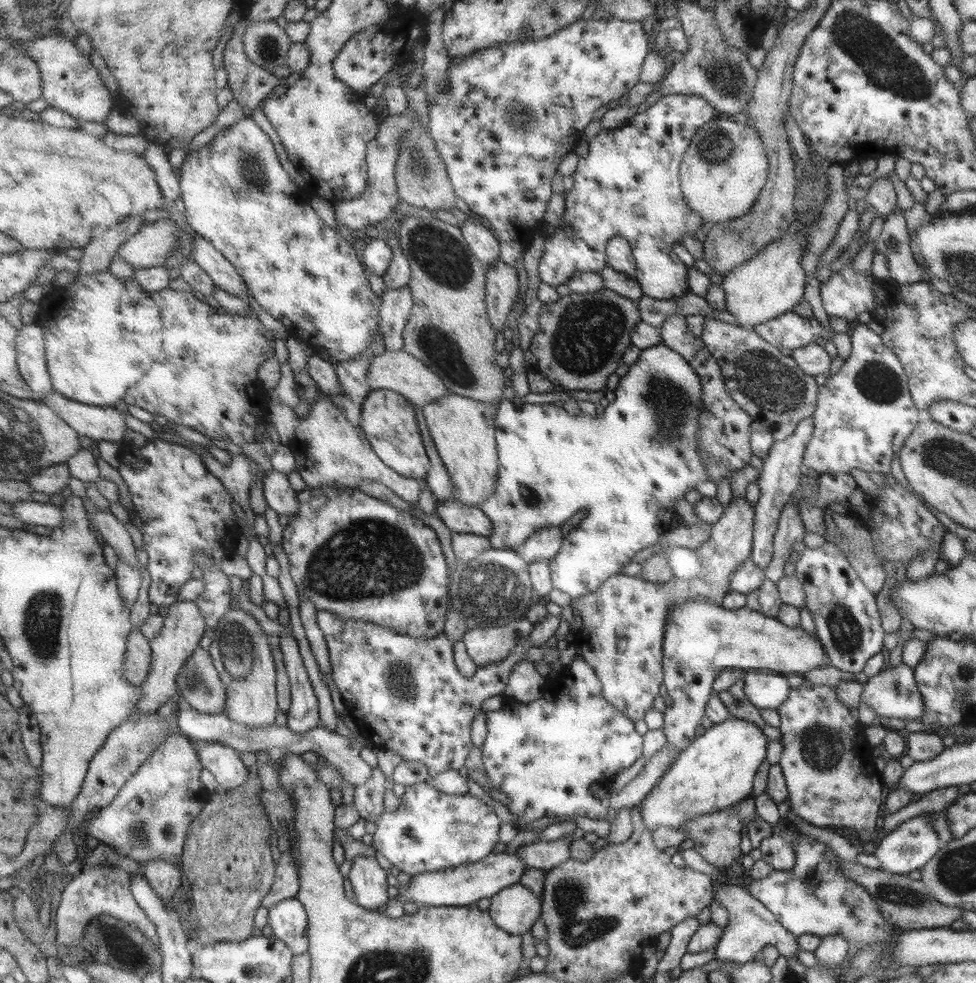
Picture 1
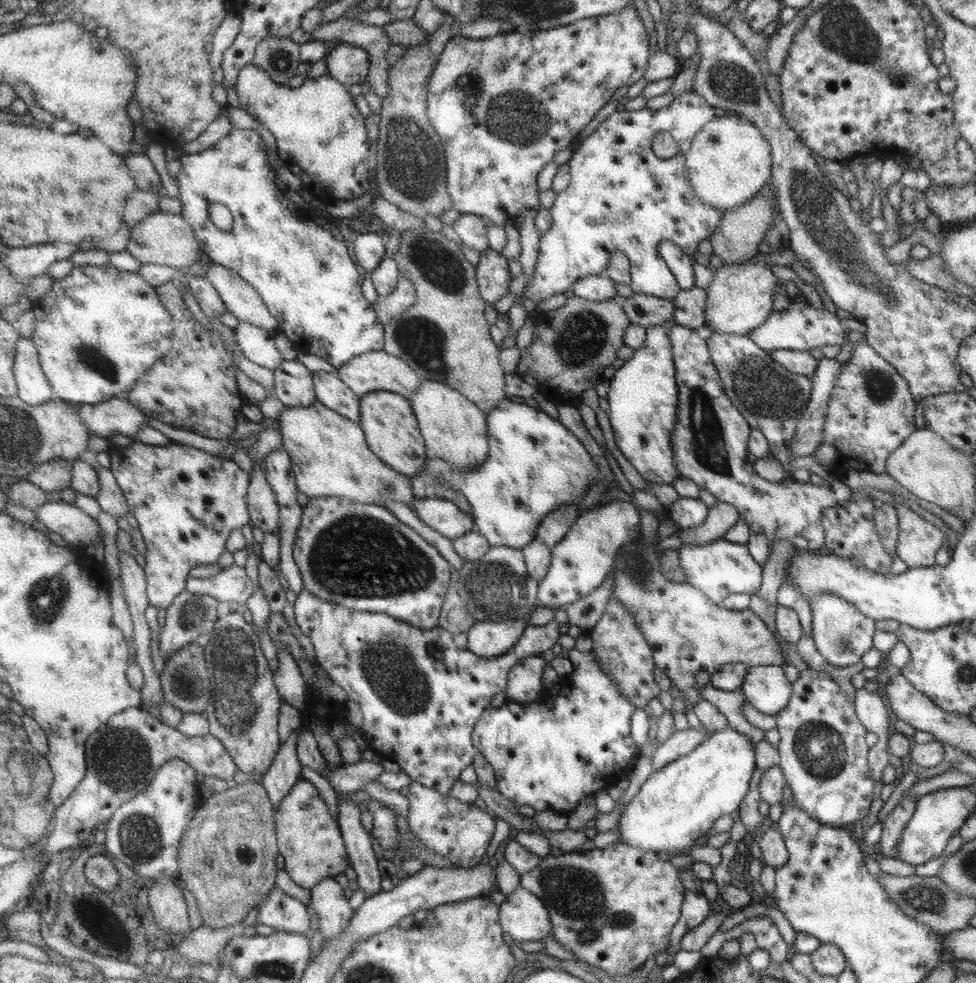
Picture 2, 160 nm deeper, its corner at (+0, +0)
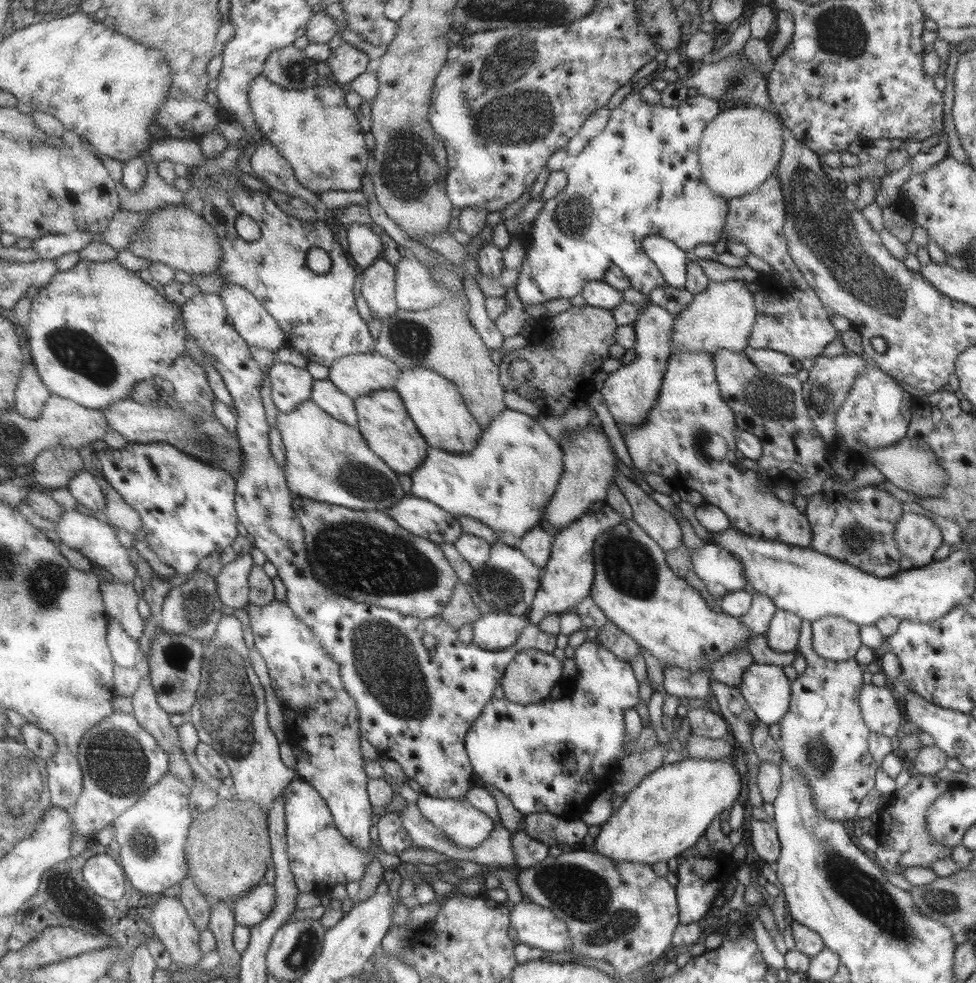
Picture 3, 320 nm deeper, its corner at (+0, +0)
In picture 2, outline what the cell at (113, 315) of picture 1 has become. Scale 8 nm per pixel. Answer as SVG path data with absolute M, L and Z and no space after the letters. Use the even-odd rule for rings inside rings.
M91 264L72 266L65 274L54 277L50 292L42 299L37 300L37 306L42 309L43 318L35 322L38 330L35 330L33 338L37 349L39 349L41 367L43 367L49 383L51 383L53 390L56 392L56 396L75 404L75 406L97 405L114 398L127 398L128 394L132 391L133 385L136 384L135 376L139 374L139 368L141 368L141 372L146 373L149 369L152 369L153 365L163 360L171 349L172 317L168 313L168 309L160 301L159 295L156 293L156 287L145 282L145 279L139 273L125 272L110 264L105 266L93 266Z

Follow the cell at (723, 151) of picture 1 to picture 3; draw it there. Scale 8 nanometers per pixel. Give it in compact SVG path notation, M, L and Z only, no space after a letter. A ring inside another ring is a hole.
M741 105L719 112L703 129L699 144L698 163L702 180L727 200L754 191L776 170L782 148L782 122L767 109Z

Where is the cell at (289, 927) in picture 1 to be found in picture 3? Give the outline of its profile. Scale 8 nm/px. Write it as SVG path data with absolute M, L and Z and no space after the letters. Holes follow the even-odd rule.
M264 882L255 884L247 894L233 902L234 923L247 926L256 925L269 914L275 900L275 889Z

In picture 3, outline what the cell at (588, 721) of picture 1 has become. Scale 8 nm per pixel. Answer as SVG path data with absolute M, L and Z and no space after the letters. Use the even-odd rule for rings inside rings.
M585 638L574 648L572 659L577 665L577 686L567 698L569 702L557 704L557 701L545 699L540 703L521 705L505 697L491 698L469 725L464 738L472 772L479 776L483 786L492 784L503 793L521 815L547 812L565 819L580 819L589 797L602 791L619 773L616 758L625 738L623 710L634 708L640 701L639 683L629 663L611 654L598 640Z

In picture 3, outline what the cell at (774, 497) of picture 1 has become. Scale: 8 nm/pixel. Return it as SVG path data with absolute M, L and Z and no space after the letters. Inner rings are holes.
M843 353L838 356L831 356L831 358L820 355L815 358L815 364L807 372L807 380L801 382L801 392L805 400L807 414L809 414L811 423L814 424L815 430L825 444L829 444L834 440L836 436L835 413L841 408L841 404L845 402L853 379L861 374L863 369L865 369L863 358L854 353Z

